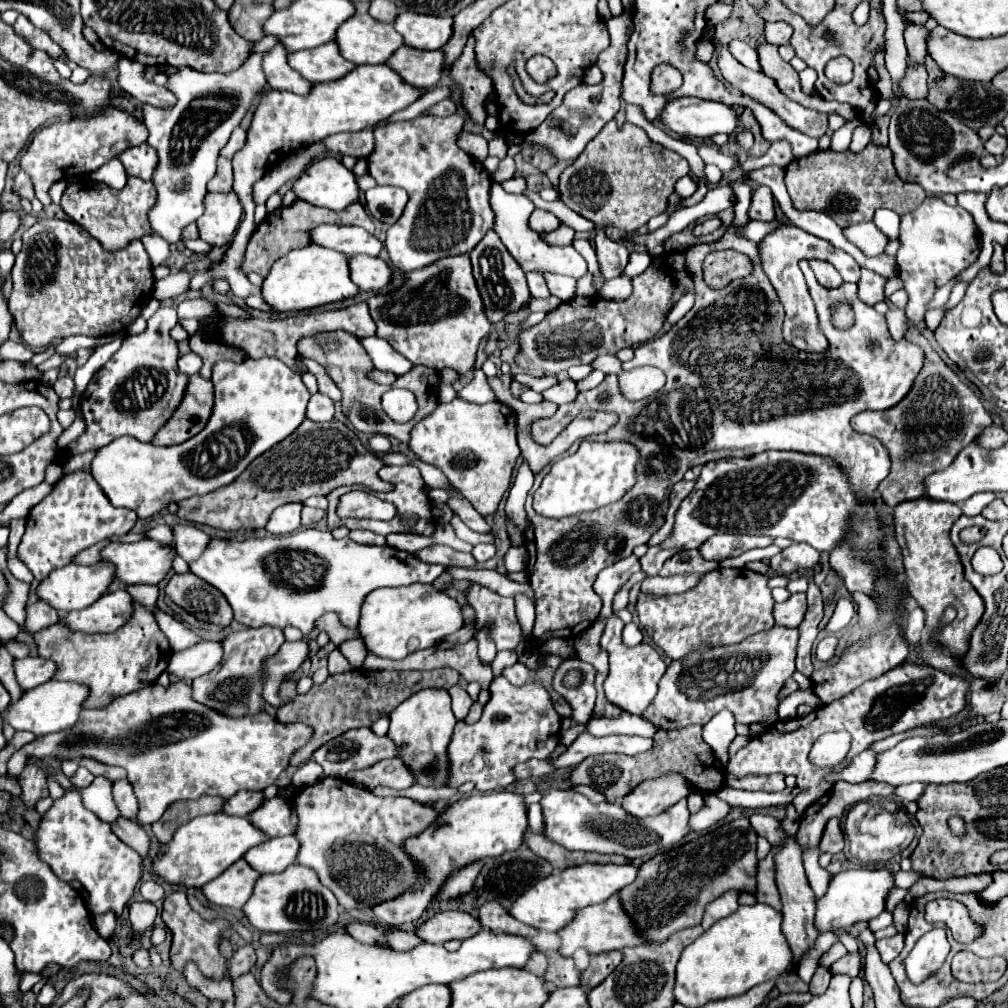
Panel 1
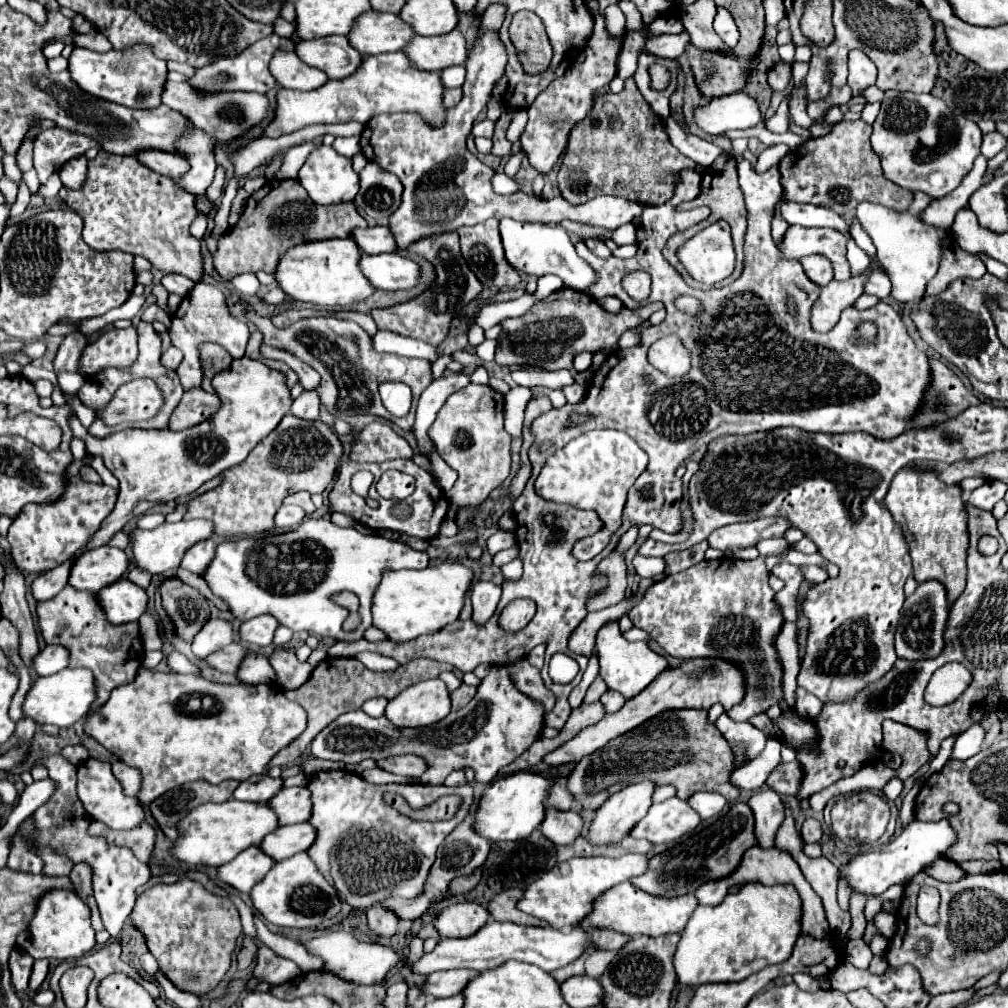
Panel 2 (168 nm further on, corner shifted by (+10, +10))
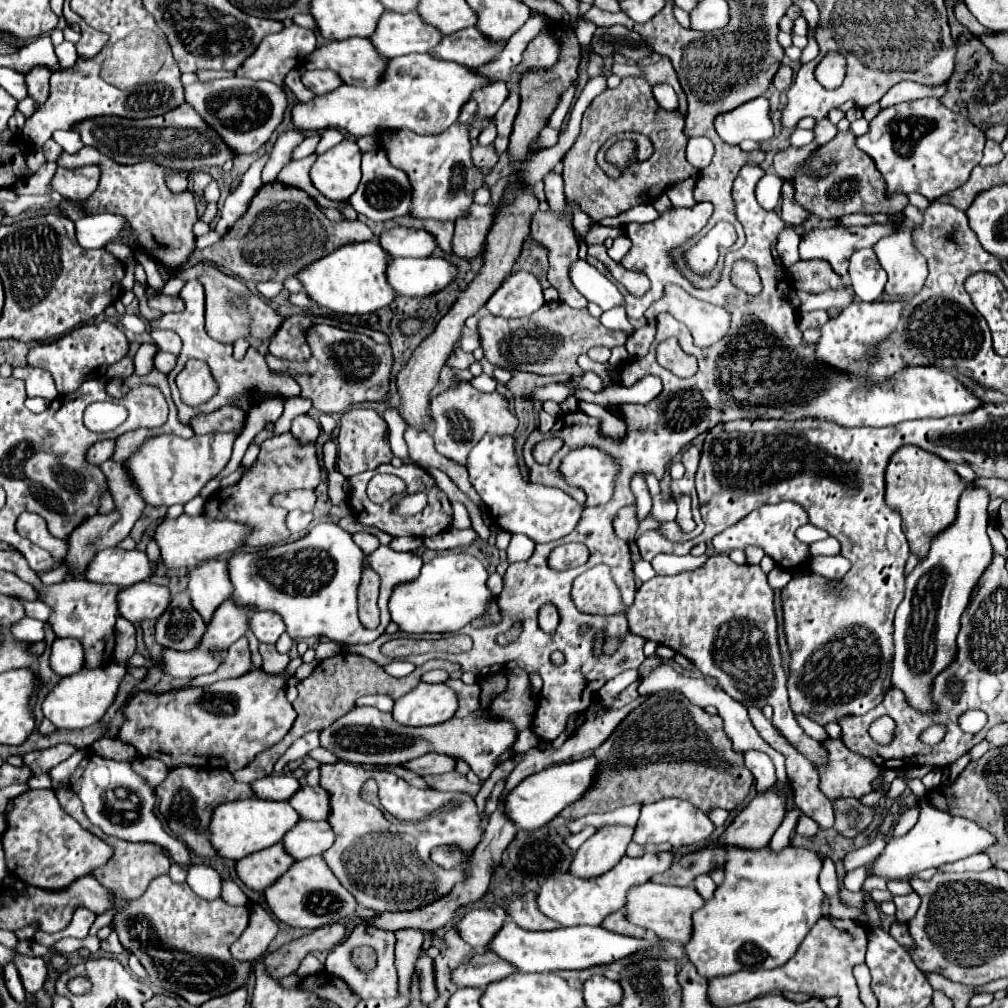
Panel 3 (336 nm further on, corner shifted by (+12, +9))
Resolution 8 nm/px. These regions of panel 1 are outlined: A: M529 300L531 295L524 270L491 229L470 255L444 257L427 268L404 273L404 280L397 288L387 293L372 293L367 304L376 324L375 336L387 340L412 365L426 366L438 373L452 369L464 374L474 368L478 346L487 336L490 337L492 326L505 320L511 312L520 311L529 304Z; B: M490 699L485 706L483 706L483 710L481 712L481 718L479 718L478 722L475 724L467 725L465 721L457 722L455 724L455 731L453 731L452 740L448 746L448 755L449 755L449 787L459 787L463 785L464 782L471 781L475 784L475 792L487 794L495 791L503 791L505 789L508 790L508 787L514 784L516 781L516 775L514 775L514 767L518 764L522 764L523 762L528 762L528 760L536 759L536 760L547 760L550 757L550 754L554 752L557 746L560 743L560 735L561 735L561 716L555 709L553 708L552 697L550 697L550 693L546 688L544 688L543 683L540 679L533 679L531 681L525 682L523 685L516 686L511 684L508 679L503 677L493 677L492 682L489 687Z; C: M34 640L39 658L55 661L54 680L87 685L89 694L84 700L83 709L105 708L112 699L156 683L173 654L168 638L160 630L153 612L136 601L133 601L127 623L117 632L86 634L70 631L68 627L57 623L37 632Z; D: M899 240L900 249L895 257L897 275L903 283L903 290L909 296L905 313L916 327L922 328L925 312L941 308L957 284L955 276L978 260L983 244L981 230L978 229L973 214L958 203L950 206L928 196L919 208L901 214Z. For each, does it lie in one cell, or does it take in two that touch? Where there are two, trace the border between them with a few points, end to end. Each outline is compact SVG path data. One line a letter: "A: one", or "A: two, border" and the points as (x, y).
A: two, border (469, 255), (472, 275), (482, 301), (483, 312), (492, 325)
B: one
C: one
D: two, border (954, 279), (948, 280), (932, 296), (926, 304), (925, 308), (927, 310)

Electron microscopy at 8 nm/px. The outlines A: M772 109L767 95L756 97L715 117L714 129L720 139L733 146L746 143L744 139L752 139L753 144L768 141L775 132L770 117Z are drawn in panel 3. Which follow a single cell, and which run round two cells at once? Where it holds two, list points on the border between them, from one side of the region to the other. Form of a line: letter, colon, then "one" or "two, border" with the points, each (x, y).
A: one

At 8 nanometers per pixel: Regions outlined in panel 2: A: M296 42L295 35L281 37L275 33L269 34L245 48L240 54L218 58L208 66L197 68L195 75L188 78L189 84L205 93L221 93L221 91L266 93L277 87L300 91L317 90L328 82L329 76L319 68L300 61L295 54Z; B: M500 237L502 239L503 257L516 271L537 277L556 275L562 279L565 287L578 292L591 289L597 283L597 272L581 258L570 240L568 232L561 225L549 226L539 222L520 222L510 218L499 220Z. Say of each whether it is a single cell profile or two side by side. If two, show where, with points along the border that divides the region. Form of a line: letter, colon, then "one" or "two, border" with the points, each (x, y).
A: two, border (294, 53), (289, 50), (279, 50), (269, 61), (269, 70), (279, 86)
B: one

